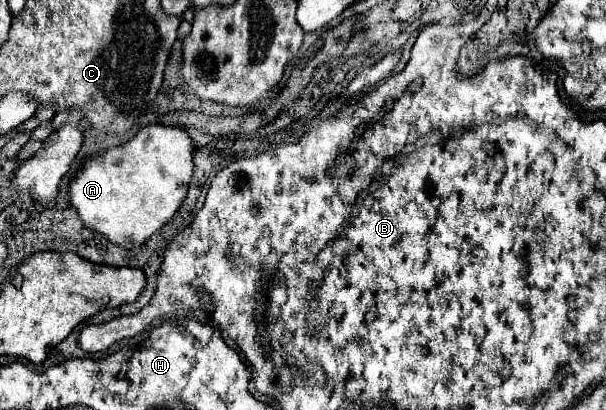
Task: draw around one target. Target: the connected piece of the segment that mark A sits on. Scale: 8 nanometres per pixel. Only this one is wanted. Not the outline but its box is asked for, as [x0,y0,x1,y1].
[69,124,193,246]

